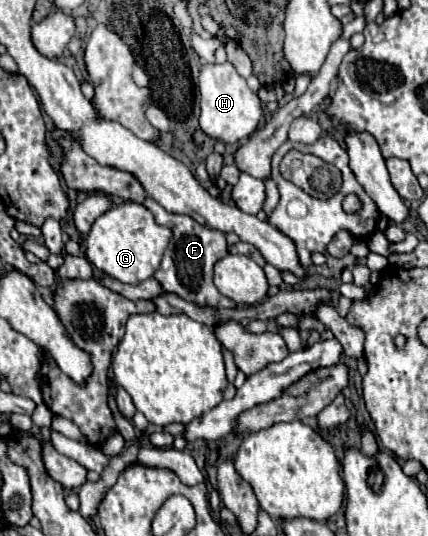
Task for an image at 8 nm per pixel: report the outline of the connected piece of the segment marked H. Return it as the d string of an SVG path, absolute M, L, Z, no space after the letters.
M230 63L224 65L204 65L200 71L200 127L202 131L222 143L234 145L244 143L250 139L250 135L258 129L258 123L262 119L262 101L254 91L248 89L246 79L236 73L236 69Z

